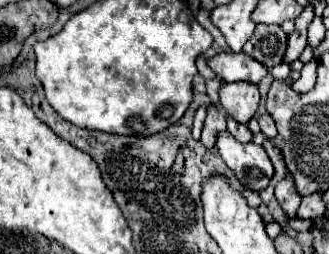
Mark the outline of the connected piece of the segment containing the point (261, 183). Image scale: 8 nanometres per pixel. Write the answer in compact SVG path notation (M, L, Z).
M220 133L216 141L218 153L224 159L224 163L236 173L240 183L252 191L262 191L268 187L274 169L266 155L266 151L260 145L254 143L238 143L230 133Z

